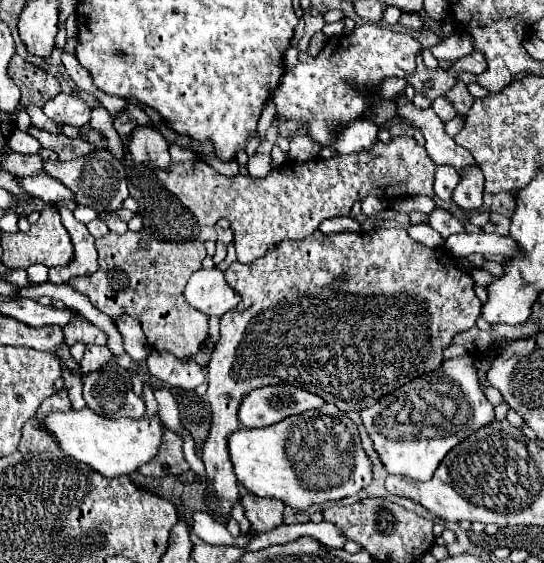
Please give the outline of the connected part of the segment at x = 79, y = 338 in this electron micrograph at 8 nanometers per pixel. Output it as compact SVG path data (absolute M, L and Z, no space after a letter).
M83 316L83 320L69 320L69 324L67 324L67 328L63 328L63 332L65 332L65 342L69 346L73 346L75 342L83 342L83 344L105 344L107 342L105 332L99 330L85 316Z

